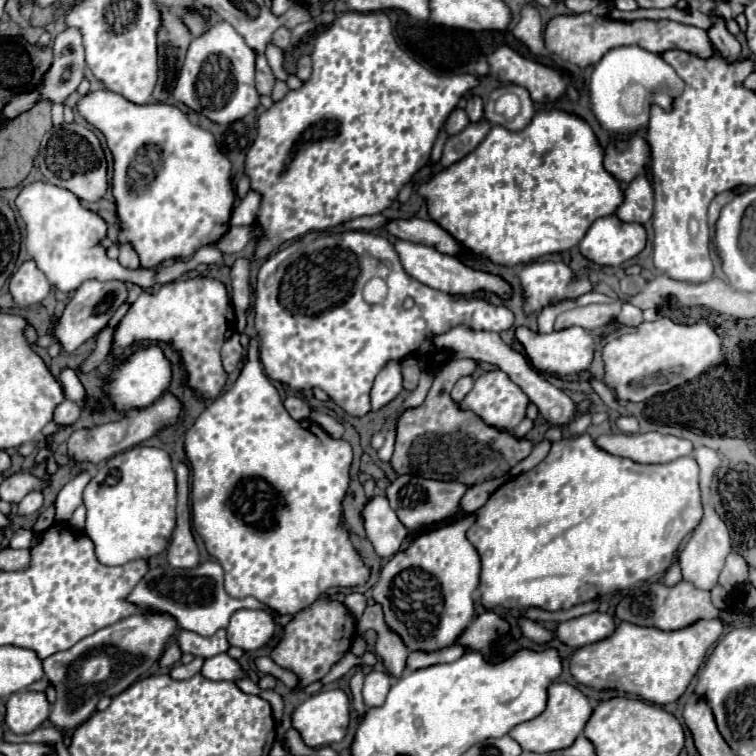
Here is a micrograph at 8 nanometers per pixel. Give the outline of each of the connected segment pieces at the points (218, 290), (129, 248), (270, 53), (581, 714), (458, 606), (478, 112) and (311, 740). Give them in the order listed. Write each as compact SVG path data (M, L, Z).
M191 277L165 283L155 295L141 293L123 317L113 337L115 357L137 341L165 341L173 345L183 357L187 371L187 385L197 389L203 397L217 397L225 385L227 373L221 365L221 347L235 333L235 313L225 285L213 277Z
M125 243L125 245L121 245L119 263L121 263L123 267L137 269L137 253L135 253L135 249L133 249L133 245L131 245L131 243Z
M269 43L267 45L267 49L265 49L265 57L267 57L267 61L269 61L269 67L271 67L271 71L273 71L273 75L277 77L277 79L287 79L287 73L285 73L285 69L283 69L283 49L281 47L277 47L277 45L273 45L273 43Z
M553 683L549 687L547 709L539 717L515 725L509 731L509 735L523 747L523 751L533 751L533 753L559 751L559 749L567 749L575 743L575 739L583 733L591 715L593 715L593 707L591 707L589 699L577 687L573 687L569 683Z
M459 517L435 531L423 533L381 569L373 601L381 605L387 627L401 637L409 651L439 651L455 645L473 619L473 593L479 585L479 555L465 533L473 517Z
M469 97L467 101L467 107L465 107L471 123L477 123L483 119L483 101L479 97Z
M343 689L319 691L295 709L293 727L301 733L305 745L323 747L323 745L339 743L345 737L347 727L349 727L349 715L351 715L351 703L349 703L349 697Z

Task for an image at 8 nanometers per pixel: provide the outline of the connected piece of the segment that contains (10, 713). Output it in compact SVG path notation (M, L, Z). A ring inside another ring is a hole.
M19 691L7 699L7 727L15 735L25 735L35 731L49 717L49 701L45 693Z

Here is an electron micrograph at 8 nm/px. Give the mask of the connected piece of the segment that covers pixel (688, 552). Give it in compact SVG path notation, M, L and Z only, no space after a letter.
M705 503L705 509L711 513L711 517L703 517L701 525L695 529L691 539L685 543L685 549L681 551L681 557L679 557L679 567L683 571L685 581L691 581L695 587L709 591L717 585L717 577L723 569L723 563L727 555L731 553L731 537L723 521L719 521L719 515L713 511L711 503Z

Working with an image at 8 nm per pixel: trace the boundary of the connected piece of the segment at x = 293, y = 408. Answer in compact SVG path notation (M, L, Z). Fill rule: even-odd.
M291 395L291 397L289 397L289 401L285 401L285 409L287 409L287 411L289 411L289 415L291 415L293 419L297 419L297 421L307 419L307 417L309 417L309 413L311 413L309 405L307 405L301 397L295 397L295 395Z

